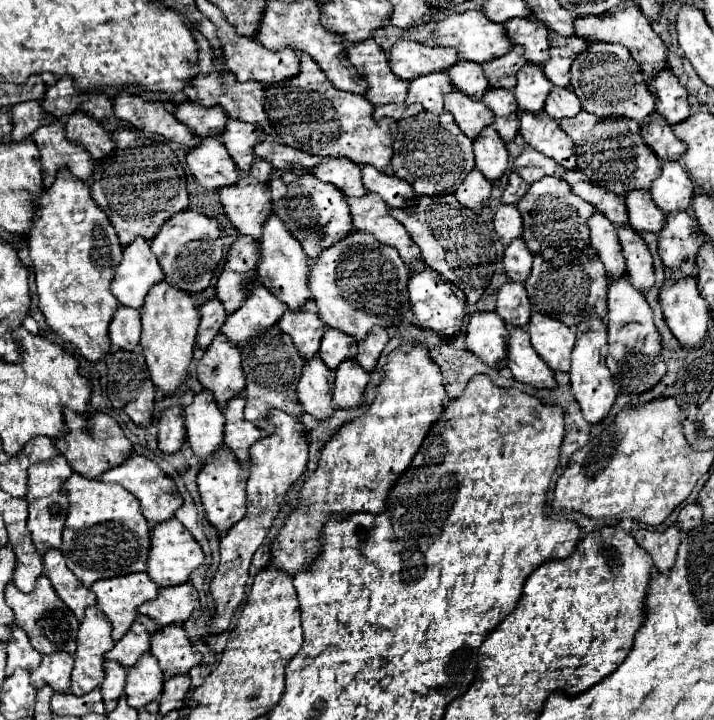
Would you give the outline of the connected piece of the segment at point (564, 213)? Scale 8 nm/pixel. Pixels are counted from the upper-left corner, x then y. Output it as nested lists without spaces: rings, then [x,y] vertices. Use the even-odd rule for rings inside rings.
[[[544,177],[538,183],[532,183],[522,201],[518,201],[518,209],[524,219],[524,241],[528,249],[536,253],[546,253],[548,249],[558,247],[576,247],[584,249],[590,245],[588,239],[588,227],[586,221],[590,213],[594,213],[594,207],[574,195],[570,185],[558,177]]]

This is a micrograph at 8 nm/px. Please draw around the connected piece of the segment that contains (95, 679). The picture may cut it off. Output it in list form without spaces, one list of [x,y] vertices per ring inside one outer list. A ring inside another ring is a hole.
[[[98,607],[86,609],[86,617],[78,629],[78,649],[74,655],[76,663],[72,669],[70,691],[74,695],[82,697],[104,681],[104,653],[114,647],[110,631],[112,625]]]

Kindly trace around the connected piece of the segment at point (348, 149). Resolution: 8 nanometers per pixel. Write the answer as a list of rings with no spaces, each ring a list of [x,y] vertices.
[[[306,53],[298,55],[298,75],[290,77],[290,81],[282,81],[282,85],[264,87],[266,113],[278,141],[312,155],[348,157],[358,165],[366,163],[376,167],[378,171],[384,171],[392,157],[396,121],[390,119],[390,125],[384,125],[384,129],[380,129],[380,125],[372,117],[372,105],[370,101],[366,101],[366,97],[348,91],[338,91],[326,79],[322,69],[312,61],[312,57],[308,57]]]

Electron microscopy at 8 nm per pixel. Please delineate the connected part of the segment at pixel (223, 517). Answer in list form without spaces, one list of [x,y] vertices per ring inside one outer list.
[[[222,445],[214,455],[210,455],[204,463],[204,467],[198,471],[198,491],[202,499],[202,507],[206,511],[208,521],[218,531],[228,531],[234,523],[238,523],[246,513],[246,479],[248,469],[244,469],[238,459]]]

